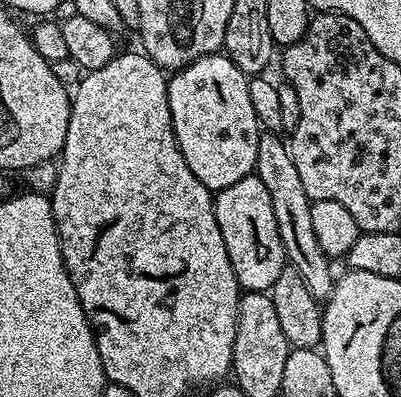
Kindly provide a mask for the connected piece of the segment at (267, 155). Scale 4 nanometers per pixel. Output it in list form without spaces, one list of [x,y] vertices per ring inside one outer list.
[[[259,134],[254,169],[260,181],[264,181],[268,197],[272,197],[272,213],[276,213],[276,229],[280,229],[280,245],[284,245],[287,264],[304,277],[304,285],[308,285],[308,293],[312,293],[314,299],[329,299],[336,282],[335,272],[330,272],[332,259],[316,242],[316,233],[312,230],[312,201],[304,193],[304,185],[300,185],[300,173],[296,173],[296,165],[292,165],[292,157],[281,134]]]

